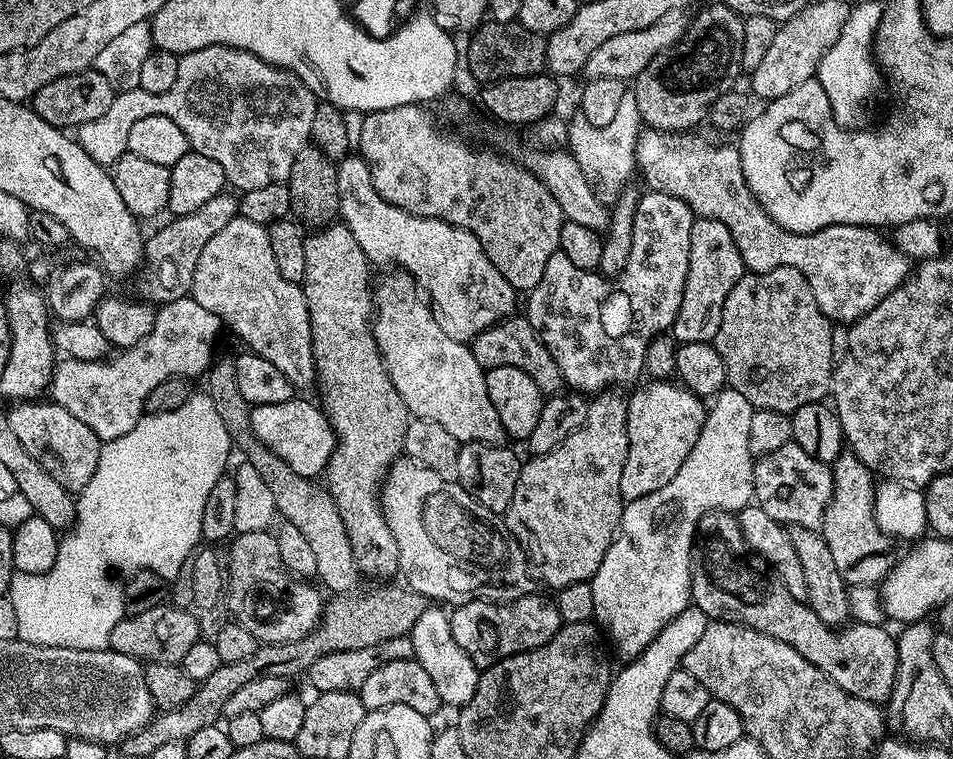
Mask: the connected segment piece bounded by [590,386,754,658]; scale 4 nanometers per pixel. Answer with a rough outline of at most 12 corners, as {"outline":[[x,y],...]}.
{"outline":[[711,401],[682,470],[627,501],[591,578],[635,658],[692,598],[708,512],[753,503],[753,406]]}

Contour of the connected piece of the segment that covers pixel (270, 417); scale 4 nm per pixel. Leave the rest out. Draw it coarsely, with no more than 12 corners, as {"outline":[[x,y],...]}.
{"outline":[[323,407],[252,408],[252,429],[294,474],[316,478],[336,449]]}

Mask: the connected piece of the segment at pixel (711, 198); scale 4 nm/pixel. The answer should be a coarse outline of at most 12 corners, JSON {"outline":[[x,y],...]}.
{"outline":[[645,127],[653,192],[730,230],[748,272],[790,266],[822,314],[862,318],[910,275],[863,224],[798,234],[761,208],[739,147]]}

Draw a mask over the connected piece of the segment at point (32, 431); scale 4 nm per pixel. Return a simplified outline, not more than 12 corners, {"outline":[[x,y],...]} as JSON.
{"outline":[[16,402],[8,421],[26,454],[78,494],[102,441],[51,402]]}

